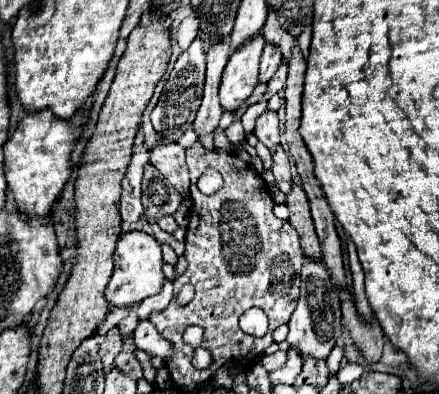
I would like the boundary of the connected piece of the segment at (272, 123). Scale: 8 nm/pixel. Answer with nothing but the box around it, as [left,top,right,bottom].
[254,109,280,151]

